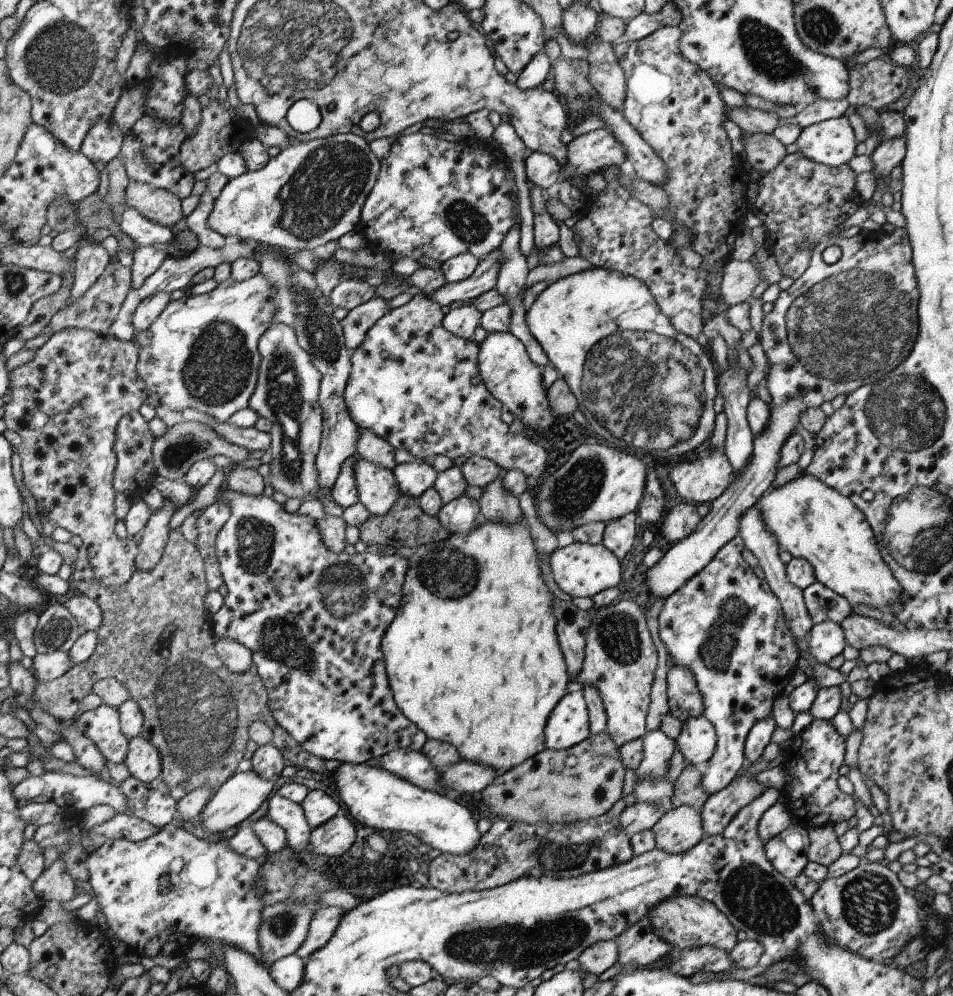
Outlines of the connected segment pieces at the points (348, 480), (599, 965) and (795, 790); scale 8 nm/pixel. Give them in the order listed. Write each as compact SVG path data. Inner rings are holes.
M357 455L348 457L335 485L332 487L331 496L343 509L354 506L360 499L360 490L357 488Z
M614 939L600 941L589 946L584 952L578 955L580 968L584 973L599 976L615 964L617 959L617 944Z
M814 719L804 730L794 735L780 765L785 770L782 798L786 798L792 824L811 828L842 824L855 815L860 805L856 798L845 794L836 782L845 756L845 738L829 721Z

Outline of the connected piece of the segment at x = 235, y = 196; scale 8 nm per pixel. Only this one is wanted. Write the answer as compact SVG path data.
M338 133L323 139L314 139L281 150L278 156L269 160L264 168L246 171L230 179L213 202L206 224L224 237L236 237L241 241L254 241L267 247L290 252L314 250L330 240L339 240L347 232L354 230L360 222L360 210L364 210L365 200L381 169L380 159L370 149L364 136L354 133Z

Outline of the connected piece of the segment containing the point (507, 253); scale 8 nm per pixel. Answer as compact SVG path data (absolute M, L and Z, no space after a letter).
M514 225L504 237L503 243L499 246L498 251L501 259L501 265L498 269L497 286L498 292L507 298L506 305L510 305L512 309L511 325L509 332L512 333L522 344L526 347L529 357L534 364L543 368L550 364L542 345L531 335L529 331L527 320L525 319L526 310L523 305L523 296L525 288L525 280L527 279L530 266L528 265L526 255L521 251L519 242L521 239L520 226Z

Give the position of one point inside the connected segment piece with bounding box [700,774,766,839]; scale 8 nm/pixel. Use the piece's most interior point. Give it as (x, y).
(720, 808)

